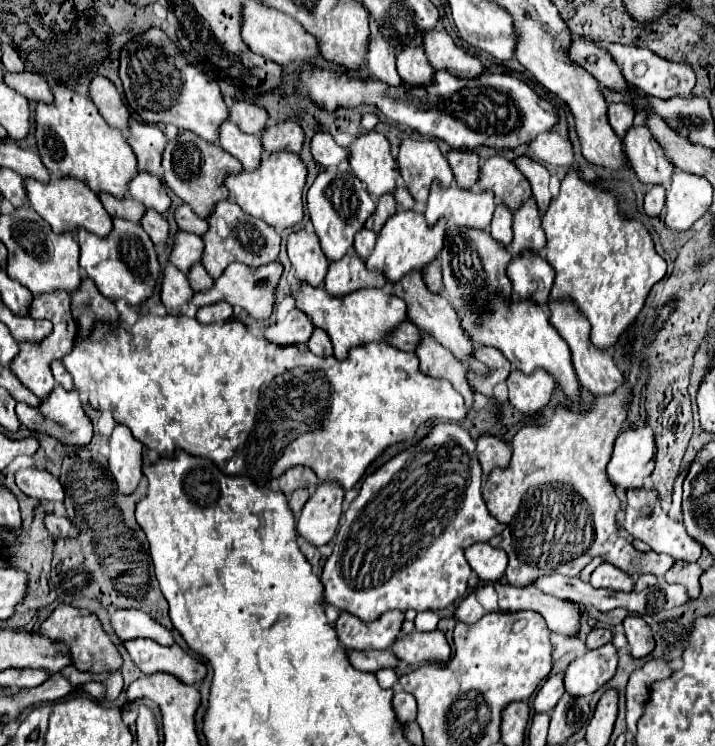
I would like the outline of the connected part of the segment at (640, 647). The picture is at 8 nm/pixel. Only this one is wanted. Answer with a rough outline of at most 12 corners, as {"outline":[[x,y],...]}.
{"outline":[[640,617],[624,619],[632,657],[654,649],[648,623]]}

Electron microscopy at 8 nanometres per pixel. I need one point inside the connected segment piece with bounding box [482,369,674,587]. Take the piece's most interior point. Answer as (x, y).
(555, 498)

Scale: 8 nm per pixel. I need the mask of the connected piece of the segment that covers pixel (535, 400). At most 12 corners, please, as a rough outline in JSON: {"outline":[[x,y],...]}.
{"outline":[[548,371],[506,379],[510,403],[522,413],[542,411],[554,389]]}

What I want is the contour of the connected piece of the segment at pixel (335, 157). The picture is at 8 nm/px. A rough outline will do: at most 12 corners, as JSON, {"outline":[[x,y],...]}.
{"outline":[[316,133],[310,153],[324,167],[348,157],[330,133]]}

